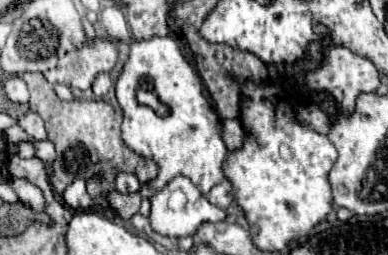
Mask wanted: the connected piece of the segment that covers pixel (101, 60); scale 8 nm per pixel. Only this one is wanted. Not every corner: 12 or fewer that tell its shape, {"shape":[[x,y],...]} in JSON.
{"shape":[[87,38],[45,76],[89,90],[119,62],[109,38]]}

